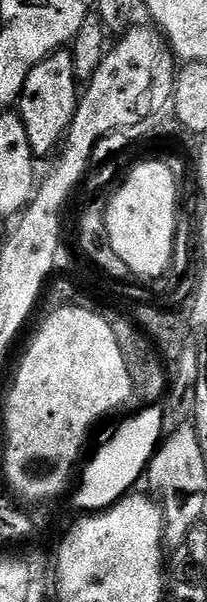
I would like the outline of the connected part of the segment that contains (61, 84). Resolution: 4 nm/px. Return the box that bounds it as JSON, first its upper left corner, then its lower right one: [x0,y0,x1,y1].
[17,51,77,159]

